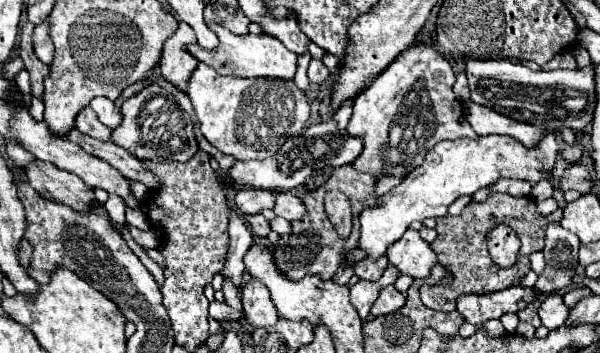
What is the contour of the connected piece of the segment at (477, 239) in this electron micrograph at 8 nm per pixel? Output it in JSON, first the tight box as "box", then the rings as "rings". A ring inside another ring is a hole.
{"box":[420,193,562,311],"rings":[[[490,193],[488,199],[482,203],[470,201],[458,217],[444,215],[444,217],[436,219],[438,237],[432,241],[430,249],[436,253],[438,263],[444,265],[454,275],[454,279],[440,287],[420,287],[422,303],[434,311],[454,311],[458,295],[464,295],[464,293],[480,295],[480,293],[492,293],[492,291],[500,291],[504,287],[518,285],[520,279],[530,271],[530,253],[544,249],[546,227],[552,221],[558,223],[560,219],[562,219],[562,209],[554,211],[552,215],[542,217],[536,211],[536,201],[532,197],[512,197],[512,195],[504,195],[504,193]],[[494,223],[504,223],[504,225],[512,227],[522,241],[522,249],[518,253],[518,263],[512,269],[500,269],[498,265],[492,263],[492,259],[488,255],[486,231]]]}

